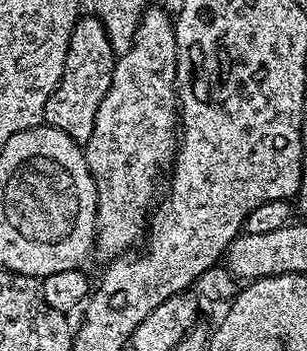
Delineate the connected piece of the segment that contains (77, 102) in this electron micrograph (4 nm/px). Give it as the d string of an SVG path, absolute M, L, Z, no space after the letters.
M97 17L89 18L79 18L74 24L62 76L48 97L44 112L45 126L60 129L60 133L75 141L85 141L92 137L96 109L100 109L100 101L104 101L104 93L108 93L116 62L116 52L110 44L110 35L106 32L105 25Z

